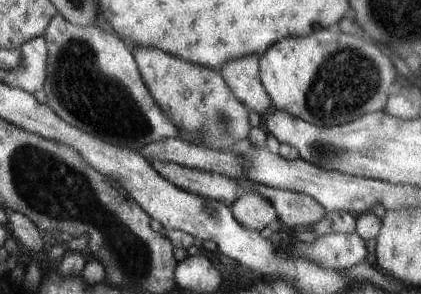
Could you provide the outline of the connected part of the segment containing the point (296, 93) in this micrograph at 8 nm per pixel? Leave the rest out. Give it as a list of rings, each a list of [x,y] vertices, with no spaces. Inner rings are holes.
[[[318,29],[302,39],[280,39],[259,59],[259,78],[270,96],[273,109],[292,114],[321,128],[342,125],[364,113],[379,112],[387,106],[388,89],[394,81],[394,63],[388,55],[376,49],[372,43],[345,33],[332,33],[330,29]]]

